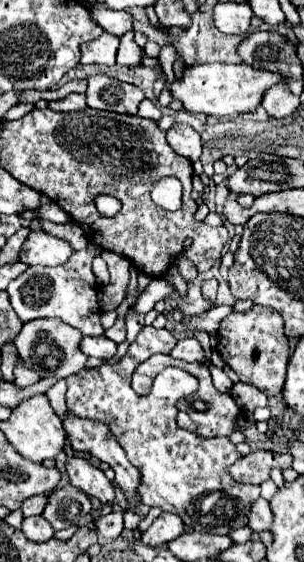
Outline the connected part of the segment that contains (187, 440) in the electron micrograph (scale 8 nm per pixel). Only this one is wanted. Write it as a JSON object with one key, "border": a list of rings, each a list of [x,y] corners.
{"border":[[[143,327],[121,361],[83,369],[67,377],[67,407],[85,419],[99,417],[99,421],[111,427],[129,461],[141,471],[139,501],[143,505],[177,513],[185,523],[185,531],[215,531],[217,535],[227,535],[233,527],[245,527],[249,505],[259,499],[259,485],[235,483],[231,475],[227,475],[227,467],[241,457],[227,437],[199,439],[195,433],[177,427],[177,399],[192,396],[199,382],[187,371],[169,367],[155,377],[149,395],[139,397],[129,387],[139,363],[158,353],[169,354],[176,344],[177,339],[167,329]]]}

